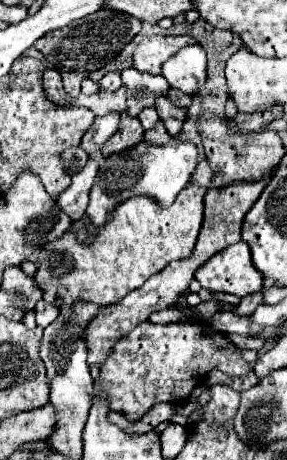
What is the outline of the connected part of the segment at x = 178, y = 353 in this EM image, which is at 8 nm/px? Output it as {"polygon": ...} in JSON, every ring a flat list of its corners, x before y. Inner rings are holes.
{"polygon":[[142,322,138,324,128,336,120,338,114,348,110,350,106,362,100,368,98,378,92,382,94,384,94,394,92,398,98,398,100,392,106,394,110,410,124,412,130,420,140,418,146,414,154,404,160,402,182,402,190,396,192,388,200,384,200,376,204,376,210,370,217,368,230,376,246,376,252,372,250,364,242,358,242,350,228,338,226,334,216,332,208,324,192,324,192,322,172,322,172,324,152,324,152,322]]}

